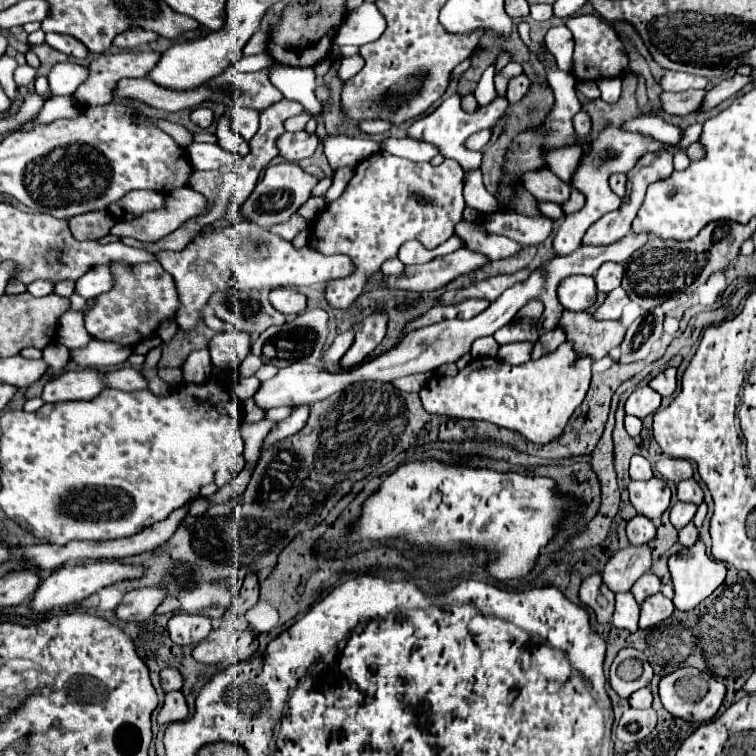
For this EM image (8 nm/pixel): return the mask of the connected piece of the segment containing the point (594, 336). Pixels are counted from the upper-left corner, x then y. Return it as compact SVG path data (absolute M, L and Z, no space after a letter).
M564 310L560 326L564 328L568 342L574 344L574 350L594 362L620 346L626 334L626 326L620 320L596 320L590 312L576 314Z

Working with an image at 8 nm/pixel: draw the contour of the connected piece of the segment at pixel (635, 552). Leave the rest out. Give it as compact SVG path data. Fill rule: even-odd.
M626 546L618 550L604 566L602 578L612 592L628 592L634 582L652 566L652 552L644 546Z

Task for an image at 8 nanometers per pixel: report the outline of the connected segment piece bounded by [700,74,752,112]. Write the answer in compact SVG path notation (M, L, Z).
M732 74L728 78L724 78L722 82L718 82L712 90L708 90L706 98L704 98L704 104L702 104L702 112L718 106L720 102L732 98L734 94L738 94L746 84L752 82L752 76L740 76L740 74Z

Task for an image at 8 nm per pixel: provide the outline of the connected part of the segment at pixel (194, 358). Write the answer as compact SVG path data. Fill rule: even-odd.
M208 348L194 350L190 354L190 358L186 358L186 362L182 366L182 372L184 372L184 380L186 382L202 384L204 380L208 380L210 374L212 374L212 362L210 362Z

